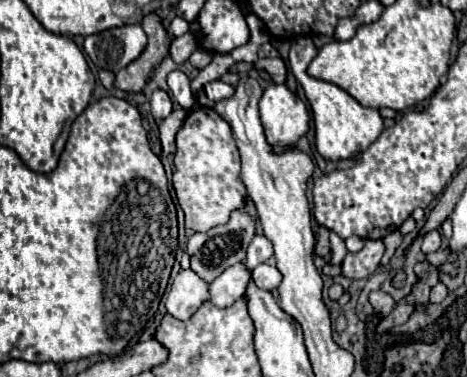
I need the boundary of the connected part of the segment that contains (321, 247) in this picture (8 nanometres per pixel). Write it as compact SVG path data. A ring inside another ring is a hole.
M319 227L317 229L317 235L315 235L315 255L321 255L321 257L325 257L325 255L329 255L329 235L327 235L327 241L323 239L323 227Z

